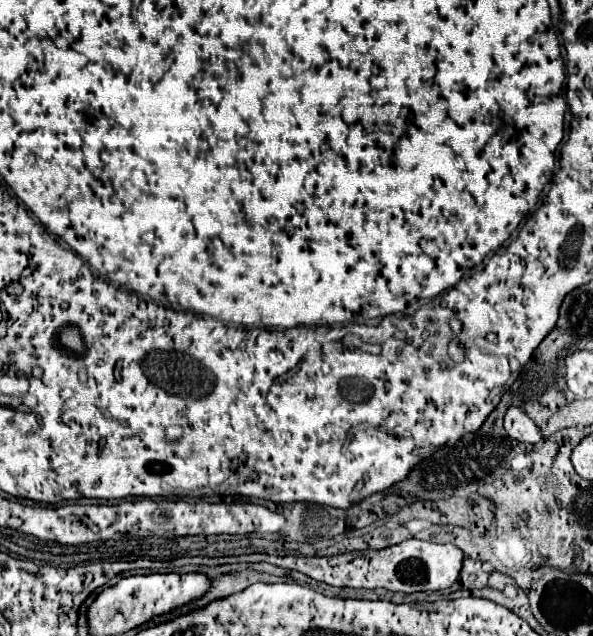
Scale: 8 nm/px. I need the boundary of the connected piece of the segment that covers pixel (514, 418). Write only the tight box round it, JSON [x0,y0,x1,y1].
[505,407,541,445]

